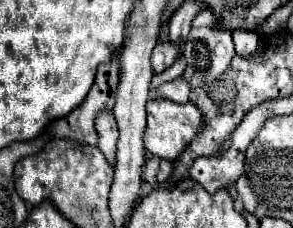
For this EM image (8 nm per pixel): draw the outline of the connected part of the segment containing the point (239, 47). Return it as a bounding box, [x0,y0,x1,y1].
[232,30,258,58]

